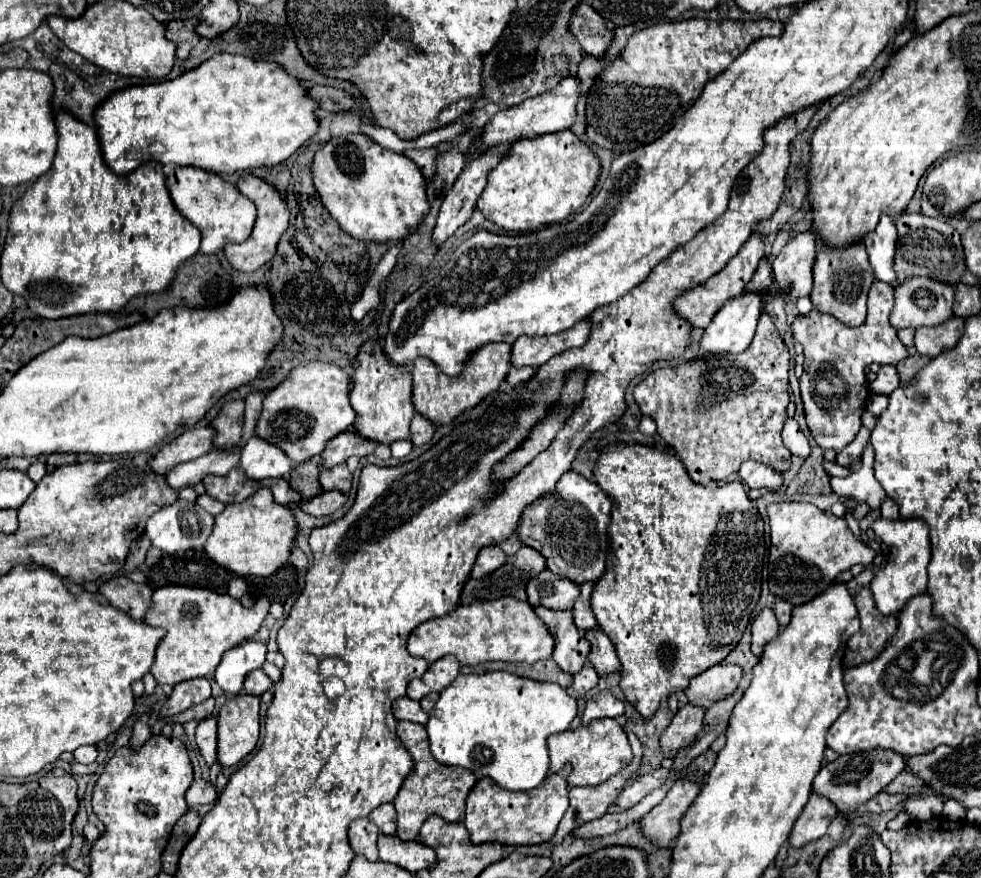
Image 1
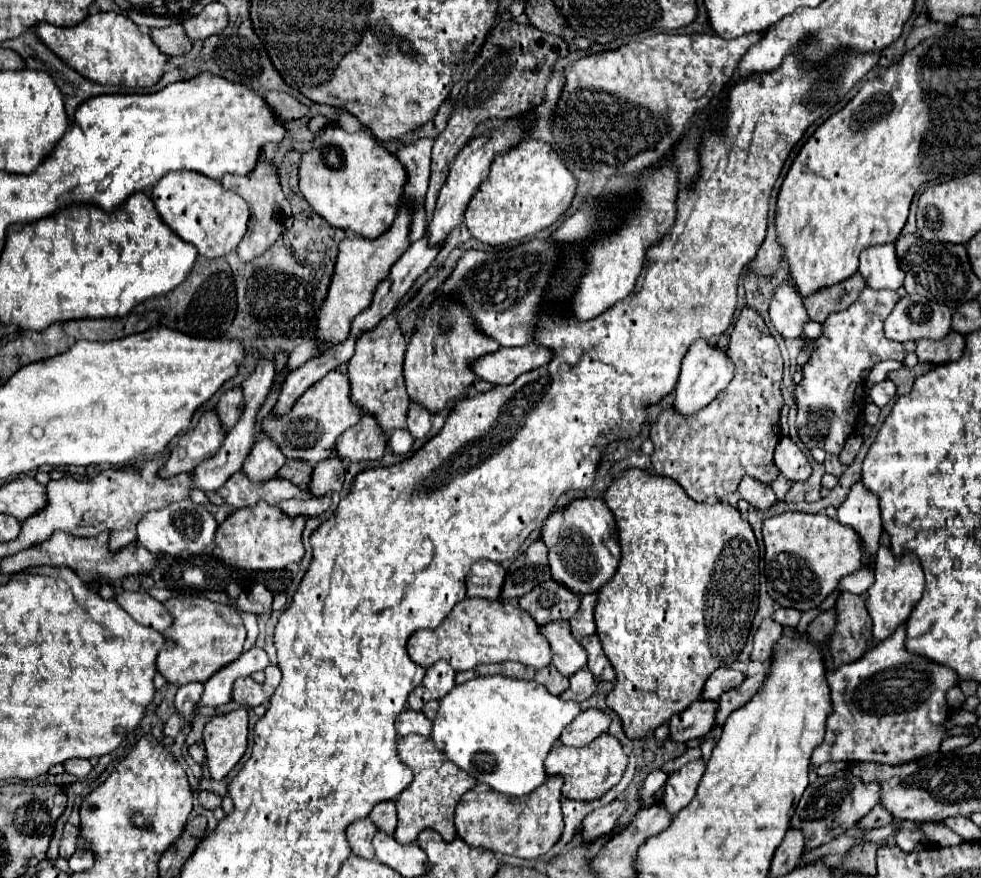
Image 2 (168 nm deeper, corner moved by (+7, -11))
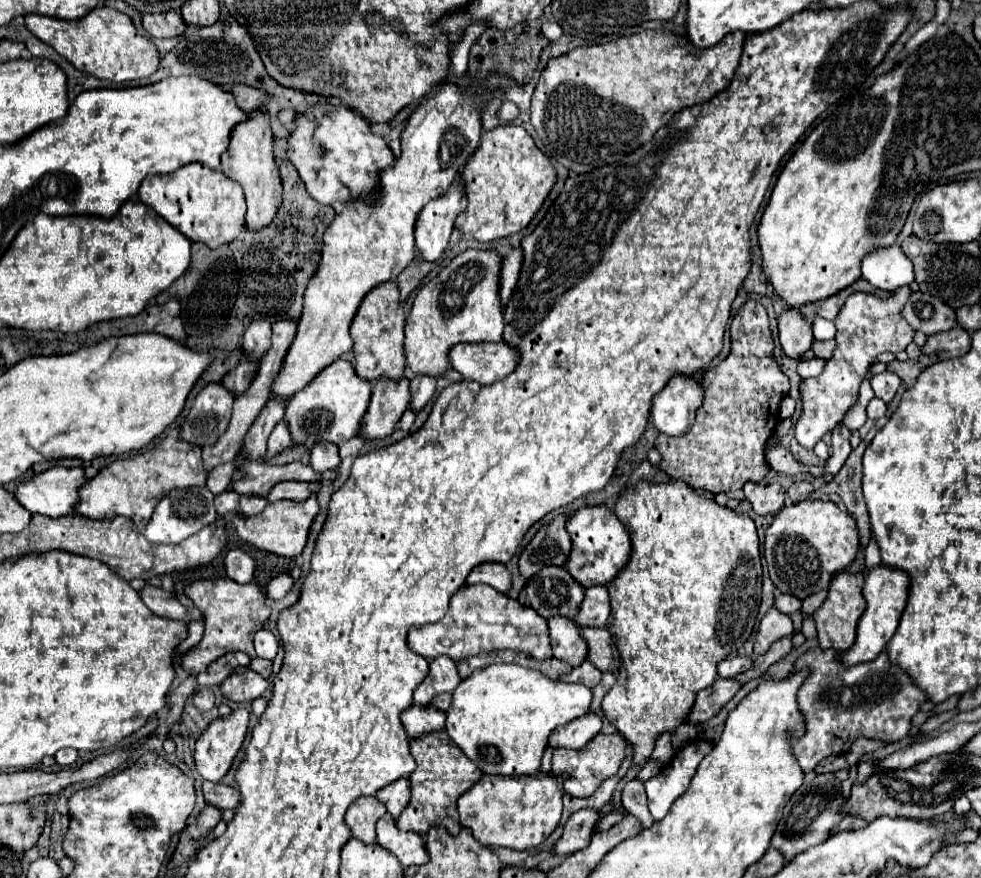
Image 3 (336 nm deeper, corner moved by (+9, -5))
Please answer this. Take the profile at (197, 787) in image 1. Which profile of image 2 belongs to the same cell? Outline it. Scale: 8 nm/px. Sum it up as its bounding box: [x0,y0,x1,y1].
[199,791,221,809]

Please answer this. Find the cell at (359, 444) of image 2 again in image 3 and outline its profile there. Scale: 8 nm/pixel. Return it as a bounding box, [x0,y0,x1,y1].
[361,379,409,439]

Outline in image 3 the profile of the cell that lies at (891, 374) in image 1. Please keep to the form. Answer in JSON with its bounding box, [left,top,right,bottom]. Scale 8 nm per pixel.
[871,371,901,403]

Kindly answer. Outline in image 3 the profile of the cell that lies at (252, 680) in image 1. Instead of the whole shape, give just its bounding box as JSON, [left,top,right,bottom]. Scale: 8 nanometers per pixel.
[221,667,269,703]

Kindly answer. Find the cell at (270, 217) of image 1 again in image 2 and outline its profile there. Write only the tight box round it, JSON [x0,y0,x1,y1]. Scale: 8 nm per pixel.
[221,155,291,263]

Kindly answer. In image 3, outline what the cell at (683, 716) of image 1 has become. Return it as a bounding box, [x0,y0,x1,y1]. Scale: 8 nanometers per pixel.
[687,679,743,723]

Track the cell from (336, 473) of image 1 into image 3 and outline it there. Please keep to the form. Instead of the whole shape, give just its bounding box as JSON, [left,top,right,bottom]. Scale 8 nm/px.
[309,443,341,473]

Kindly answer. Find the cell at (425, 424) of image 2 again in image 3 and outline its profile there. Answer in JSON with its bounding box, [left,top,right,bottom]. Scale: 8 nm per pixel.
[411,375,437,411]

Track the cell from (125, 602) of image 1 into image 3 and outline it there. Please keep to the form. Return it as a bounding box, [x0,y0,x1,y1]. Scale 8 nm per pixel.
[139,585,203,623]

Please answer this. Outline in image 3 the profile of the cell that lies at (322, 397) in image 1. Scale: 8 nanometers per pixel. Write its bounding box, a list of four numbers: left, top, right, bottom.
[285,359,371,449]

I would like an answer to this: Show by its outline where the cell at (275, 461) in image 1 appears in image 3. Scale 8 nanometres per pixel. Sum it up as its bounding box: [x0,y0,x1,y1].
[263,421,293,463]

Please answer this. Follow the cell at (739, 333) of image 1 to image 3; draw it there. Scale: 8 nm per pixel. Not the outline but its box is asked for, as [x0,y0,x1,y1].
[649,375,703,437]

